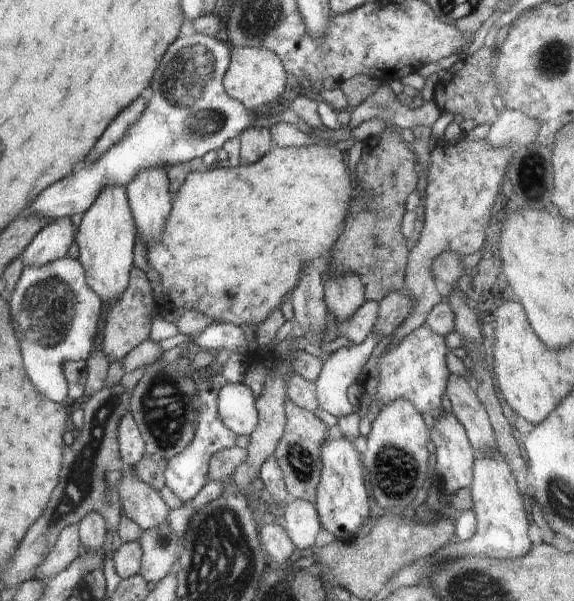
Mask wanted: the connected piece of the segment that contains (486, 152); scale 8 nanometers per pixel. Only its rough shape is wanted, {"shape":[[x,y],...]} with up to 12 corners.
{"shape":[[463,135],[431,153],[425,224],[409,251],[416,306],[389,347],[444,298],[444,251],[482,251],[513,148]]}

